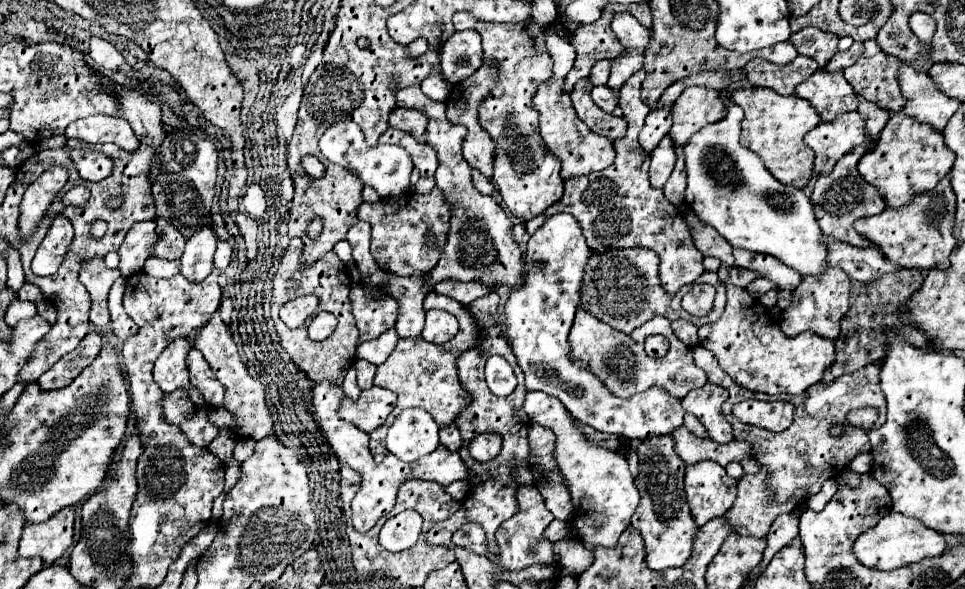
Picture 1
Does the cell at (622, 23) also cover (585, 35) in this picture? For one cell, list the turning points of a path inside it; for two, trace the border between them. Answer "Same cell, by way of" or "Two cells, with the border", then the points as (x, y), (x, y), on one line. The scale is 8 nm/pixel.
Two cells, with the border (610, 59), (623, 53), (623, 47), (620, 47), (620, 42), (612, 31), (612, 21), (617, 14), (628, 12), (643, 26), (652, 29)

